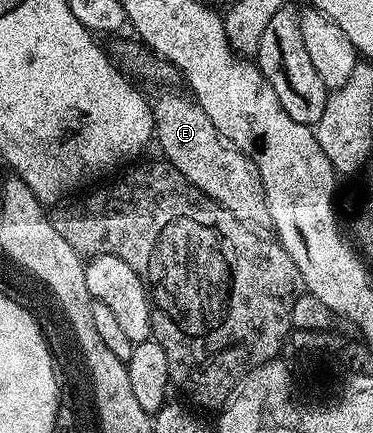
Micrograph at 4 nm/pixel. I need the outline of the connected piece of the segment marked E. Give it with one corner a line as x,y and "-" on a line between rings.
161,92
157,97
152,97
153,131
155,144
161,147
160,155
172,168
179,170
187,182
231,210
239,219
253,226
268,225
269,207
259,170
234,144
221,137
219,130
215,130
215,122
207,118
196,100
185,96

